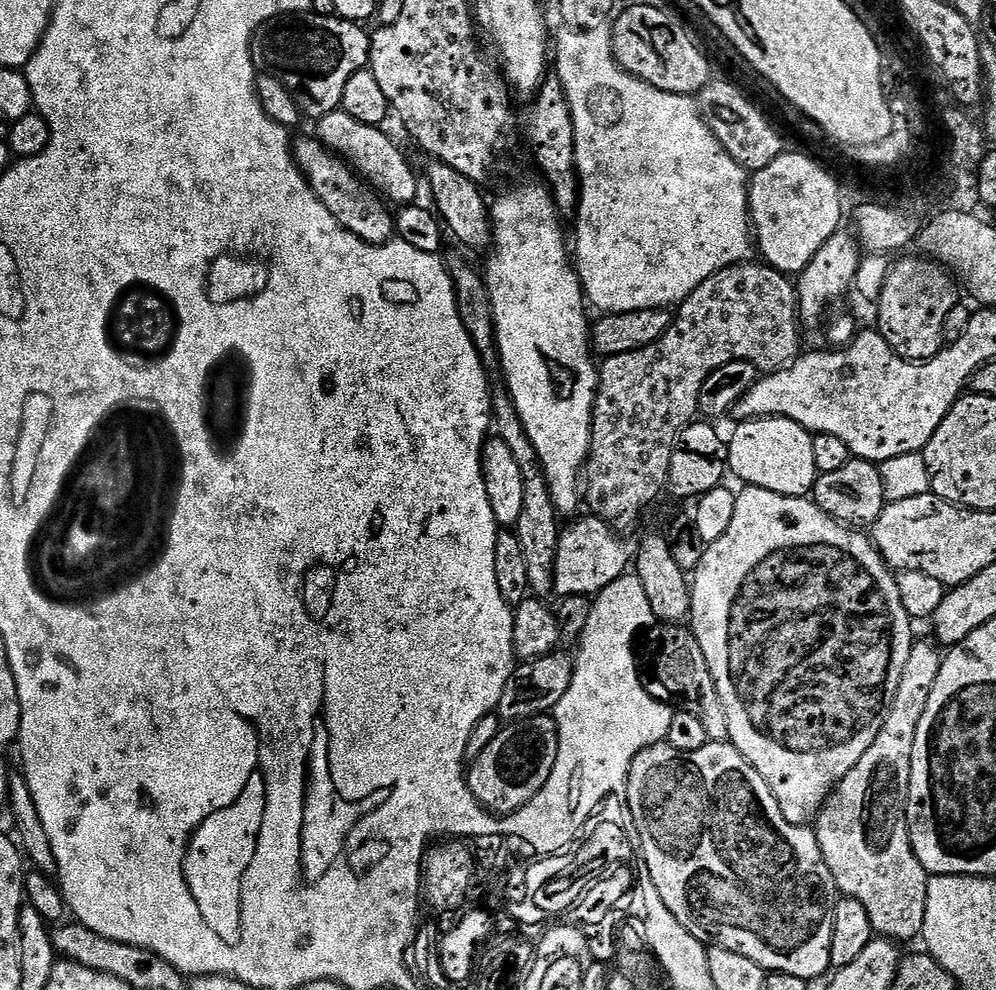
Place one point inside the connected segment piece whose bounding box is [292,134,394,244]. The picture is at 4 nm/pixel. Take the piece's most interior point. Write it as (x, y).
(359, 208)

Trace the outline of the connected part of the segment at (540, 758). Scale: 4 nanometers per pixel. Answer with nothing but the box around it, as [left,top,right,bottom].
[467,715,562,817]

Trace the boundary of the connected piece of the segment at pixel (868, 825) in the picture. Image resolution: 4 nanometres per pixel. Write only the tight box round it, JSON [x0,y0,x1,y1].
[814,639,942,942]

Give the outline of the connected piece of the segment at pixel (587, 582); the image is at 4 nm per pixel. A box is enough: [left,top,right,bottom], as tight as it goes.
[550,514,634,597]

